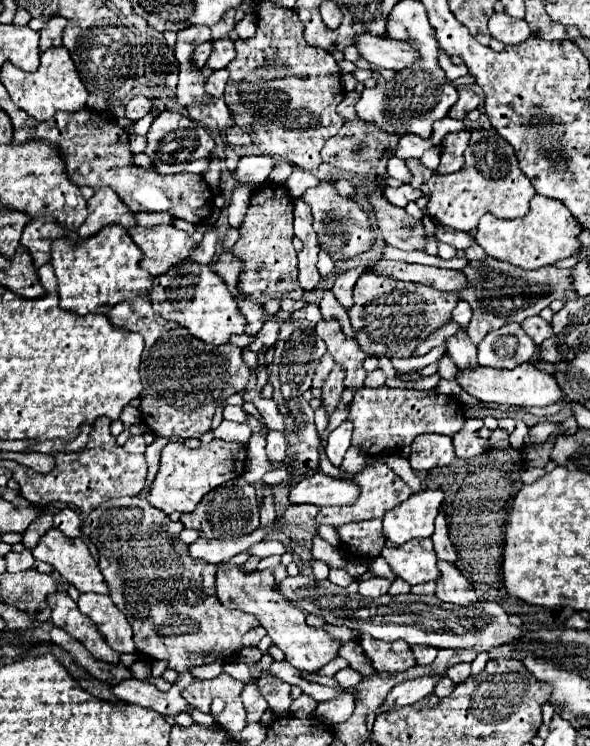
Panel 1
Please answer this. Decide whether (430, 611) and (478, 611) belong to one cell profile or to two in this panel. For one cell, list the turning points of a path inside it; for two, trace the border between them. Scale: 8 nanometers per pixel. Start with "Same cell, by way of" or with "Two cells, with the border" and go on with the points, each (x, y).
Same cell, by way of (455, 612)

